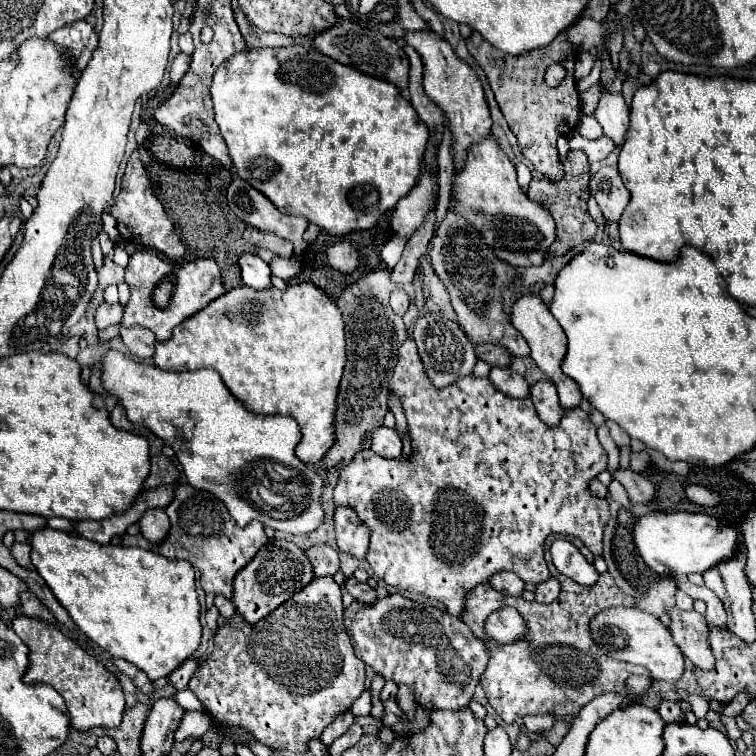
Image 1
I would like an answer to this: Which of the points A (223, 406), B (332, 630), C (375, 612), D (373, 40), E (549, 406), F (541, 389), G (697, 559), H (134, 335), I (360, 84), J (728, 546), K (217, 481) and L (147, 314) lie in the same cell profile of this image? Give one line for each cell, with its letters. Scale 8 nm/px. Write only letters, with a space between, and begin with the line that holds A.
A K
B
C
D
E F
G J
H
I
L

